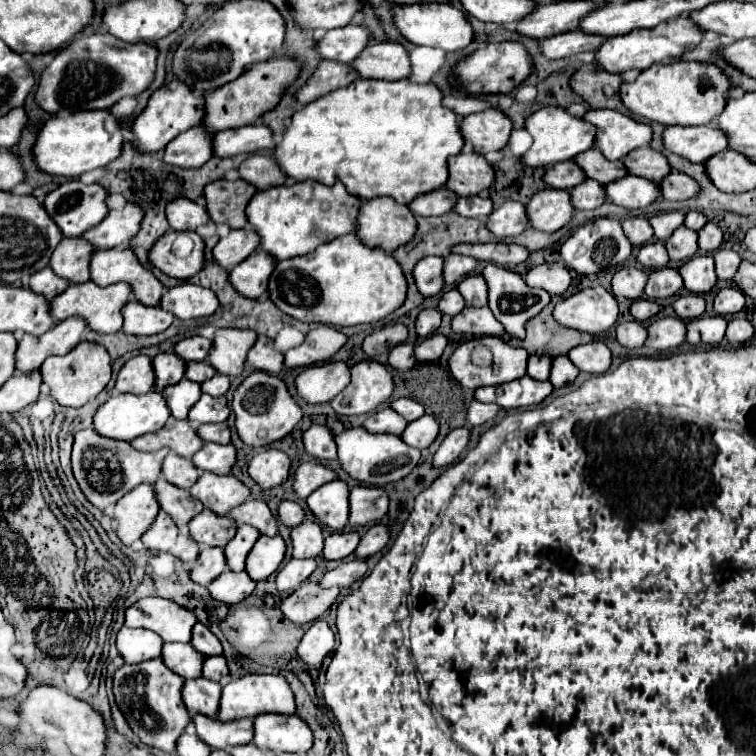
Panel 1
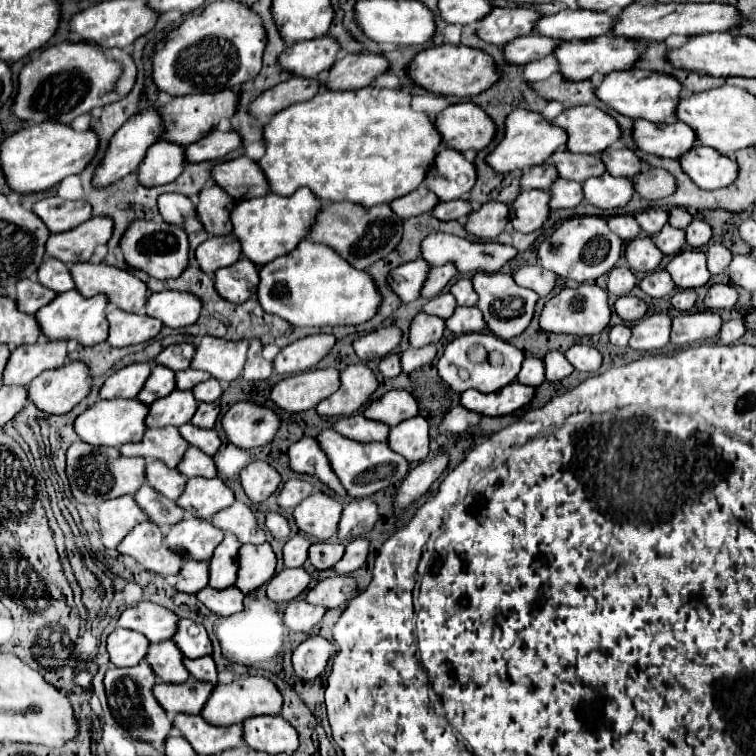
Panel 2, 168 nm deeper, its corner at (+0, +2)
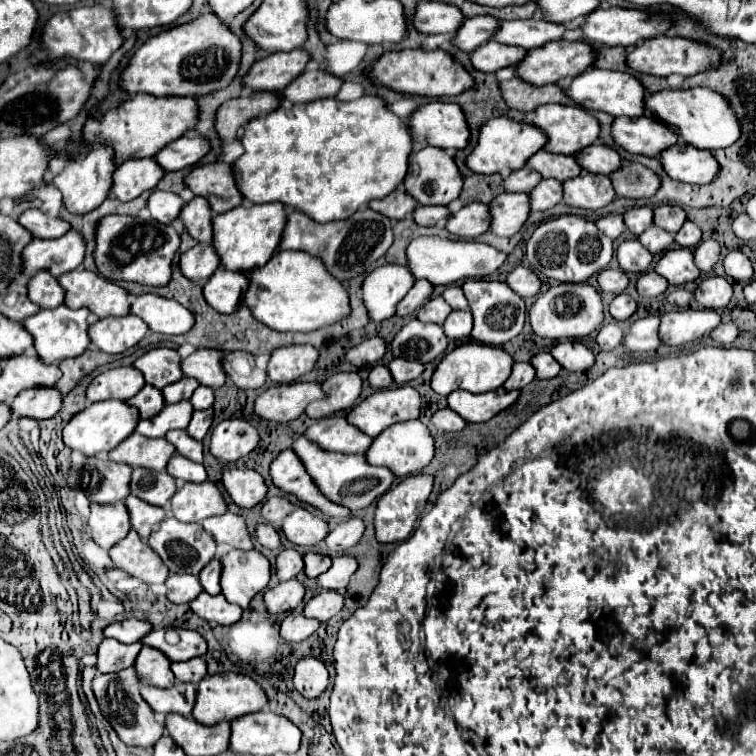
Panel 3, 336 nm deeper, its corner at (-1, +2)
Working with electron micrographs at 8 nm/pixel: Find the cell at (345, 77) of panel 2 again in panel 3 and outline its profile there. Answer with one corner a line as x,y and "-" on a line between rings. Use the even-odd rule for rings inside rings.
307,69
285,89
283,99
289,99
291,103
309,103
323,97
335,97
341,85
343,79
325,69

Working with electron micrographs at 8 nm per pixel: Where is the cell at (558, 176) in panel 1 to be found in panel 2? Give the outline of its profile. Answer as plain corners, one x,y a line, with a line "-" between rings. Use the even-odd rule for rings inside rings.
550,161
536,165
522,173
522,189
550,189
550,185
558,179
558,173

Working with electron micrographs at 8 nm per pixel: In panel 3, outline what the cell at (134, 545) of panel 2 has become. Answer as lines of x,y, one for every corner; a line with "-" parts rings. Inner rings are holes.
133,529
123,541
111,547
109,555
119,569
139,577
145,583
165,583
169,575
169,569
163,567
161,557

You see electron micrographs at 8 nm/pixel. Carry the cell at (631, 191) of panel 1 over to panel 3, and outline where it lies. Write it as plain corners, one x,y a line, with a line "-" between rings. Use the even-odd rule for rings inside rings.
585,173
563,183
563,199
567,205
581,209
601,209
615,199
615,189
609,175

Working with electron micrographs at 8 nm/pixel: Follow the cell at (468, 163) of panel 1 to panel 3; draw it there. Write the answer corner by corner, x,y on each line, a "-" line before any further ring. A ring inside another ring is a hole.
423,147
411,155
409,161
409,173
405,177
403,187
407,193
411,193
419,205
449,205
453,199
459,197
463,189
463,175
451,155
447,155
443,149
435,147

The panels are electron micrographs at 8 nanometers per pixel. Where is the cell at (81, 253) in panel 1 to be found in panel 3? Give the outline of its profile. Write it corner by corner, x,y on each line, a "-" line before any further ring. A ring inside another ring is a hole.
39,271
35,277
29,279
27,287
31,301
41,305
43,309
53,309
65,301
65,289
49,271

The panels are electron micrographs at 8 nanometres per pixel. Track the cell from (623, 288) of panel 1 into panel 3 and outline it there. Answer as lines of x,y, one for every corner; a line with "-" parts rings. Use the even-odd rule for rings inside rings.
603,269
599,273
597,281
599,281
601,291
615,293
615,295
623,293
627,289
627,285
629,285
629,279
627,279
627,275
621,269

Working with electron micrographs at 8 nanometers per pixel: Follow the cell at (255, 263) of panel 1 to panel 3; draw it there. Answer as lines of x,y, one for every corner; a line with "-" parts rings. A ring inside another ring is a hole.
219,267
203,285
203,295
219,313
233,313
237,305
241,305
247,287
249,279
245,273
235,273

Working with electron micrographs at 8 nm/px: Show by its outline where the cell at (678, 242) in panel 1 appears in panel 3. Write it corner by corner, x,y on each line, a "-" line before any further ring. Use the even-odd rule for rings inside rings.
653,225
651,229
643,231
639,235
639,241
651,251
651,253
661,253
661,251
667,251
673,243
675,243
675,237
671,233
667,233
665,229
659,229
657,225

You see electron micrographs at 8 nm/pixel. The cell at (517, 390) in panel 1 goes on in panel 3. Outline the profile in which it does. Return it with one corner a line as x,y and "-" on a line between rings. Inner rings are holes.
497,389
491,393
473,395
467,391
455,391
447,397
451,409
455,409
465,421
469,423
483,423
501,413
503,409
511,407
519,399
519,391

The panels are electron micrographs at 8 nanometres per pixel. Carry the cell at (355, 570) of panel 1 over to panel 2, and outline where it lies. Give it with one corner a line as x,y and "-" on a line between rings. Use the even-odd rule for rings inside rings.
332,575
322,579
314,589
306,593
306,601
312,605
320,605
324,609
334,609
348,603
354,595
358,595
356,583
348,575

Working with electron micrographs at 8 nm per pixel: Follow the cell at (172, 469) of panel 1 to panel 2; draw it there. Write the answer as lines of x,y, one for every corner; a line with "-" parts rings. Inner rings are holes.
148,461
146,463
146,483
162,493
164,497
176,501
186,485
186,479
176,471
166,467
162,461

